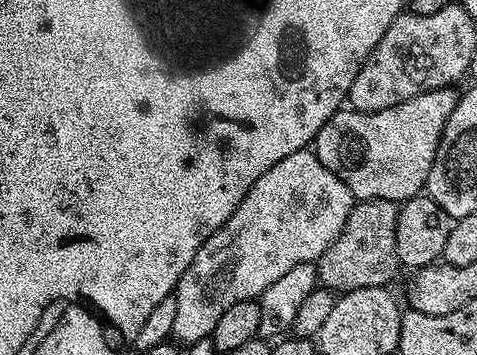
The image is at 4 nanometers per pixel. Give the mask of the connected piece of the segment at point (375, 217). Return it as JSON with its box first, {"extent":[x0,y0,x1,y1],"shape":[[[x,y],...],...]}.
{"extent":[316,200,402,294],"shape":[[[361,200],[353,203],[346,226],[342,226],[338,238],[330,242],[316,264],[319,283],[336,294],[391,285],[396,271],[402,268],[396,245],[397,211],[395,200]]]}

